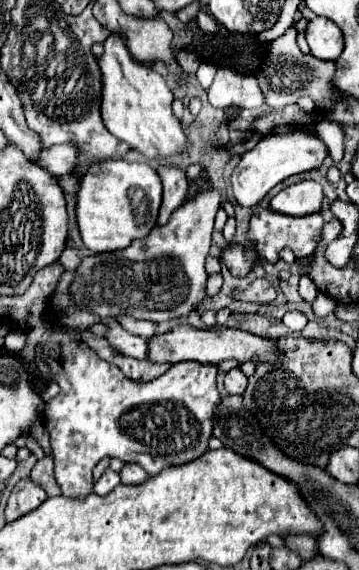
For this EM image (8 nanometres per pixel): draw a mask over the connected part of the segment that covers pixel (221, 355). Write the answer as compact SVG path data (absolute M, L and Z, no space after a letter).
M180 325L174 331L166 335L152 337L150 341L150 361L154 363L178 363L178 361L198 361L198 363L210 363L218 365L226 359L236 359L240 363L254 361L258 363L260 359L280 359L280 353L276 351L276 343L272 339L262 339L256 337L248 331L240 329L222 329L222 331L200 331L190 325Z

